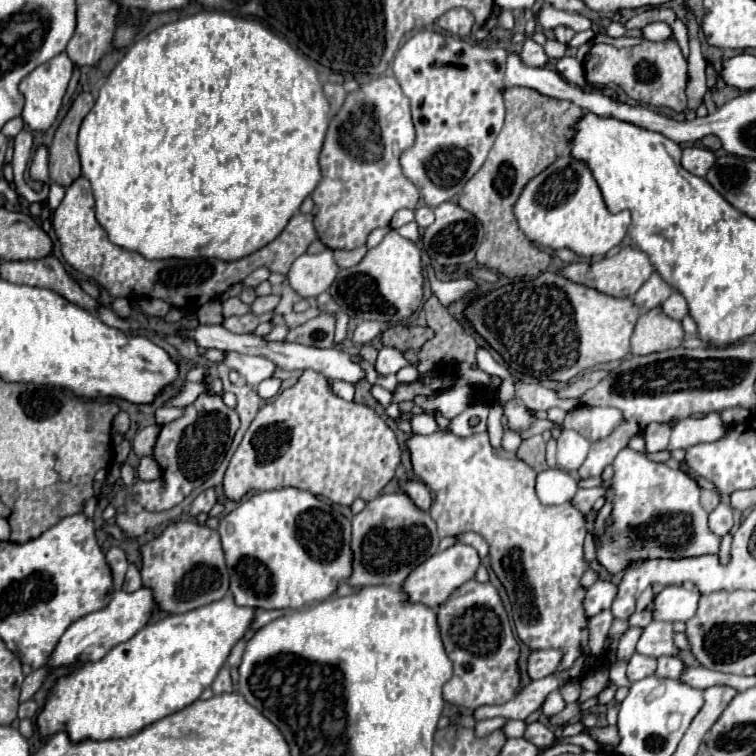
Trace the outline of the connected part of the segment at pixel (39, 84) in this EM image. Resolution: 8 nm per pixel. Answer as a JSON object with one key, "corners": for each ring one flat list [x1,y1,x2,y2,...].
{"corners":[[62,52,62,54,54,56,52,60,48,60,46,64,40,64,28,76,22,78,20,92,26,98,26,104,22,110,22,120,26,122,26,126,30,130,48,130,54,124,58,110,62,106,62,98,68,88,68,82,72,78,72,72,74,72,74,62,68,58,66,52]]}

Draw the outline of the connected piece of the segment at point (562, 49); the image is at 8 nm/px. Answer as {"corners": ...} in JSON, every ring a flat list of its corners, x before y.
{"corners":[[548,40,548,42,544,44,544,50,546,50,548,56,552,56,552,58,562,58,562,56,566,56,566,46,564,46,562,42,558,42,558,40]]}

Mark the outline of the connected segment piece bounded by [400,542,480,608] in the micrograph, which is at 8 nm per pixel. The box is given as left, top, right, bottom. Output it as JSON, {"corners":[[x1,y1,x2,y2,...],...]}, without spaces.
{"corners":[[458,542,444,552,436,552,426,562,422,562,418,568,414,568,400,588,402,588,402,592,408,594,408,602,426,604,428,608,438,608,460,584,474,578,474,572,478,568,478,564,480,564,478,552,472,546,466,546,466,544]]}

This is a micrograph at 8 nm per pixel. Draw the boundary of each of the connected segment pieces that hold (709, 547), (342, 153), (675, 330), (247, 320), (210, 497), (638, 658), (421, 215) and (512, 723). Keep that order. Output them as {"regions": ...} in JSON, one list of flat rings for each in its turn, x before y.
{"regions":[[[624,448,618,452,608,500,614,504,612,532,602,532,604,546,596,548,598,562,612,574,626,564,646,558,680,558,714,554,720,536,708,526,708,512,700,504,700,486,682,470,652,462,648,456]],[[378,76,358,90,350,92,338,110,336,116,330,118,326,140,320,154,322,180,312,192,312,200,318,208,314,216,314,226,318,238,332,250,354,250,366,244,366,238,376,228,386,228,392,216,400,208,414,210,420,200,420,190,404,176,400,166,400,156,412,148,416,142,416,130,410,116,410,100,404,96,400,84,394,76]],[[660,306,644,312,632,334,632,354,644,356,648,352,662,352,678,348,684,340,684,328,680,320,674,320,662,312]],[[269,312,261,316,256,314,244,314,244,316,228,316,222,320,222,326,234,334,248,334,254,332,254,328,260,322,270,322,273,319,274,312]],[[210,488,210,490,204,490,194,502,192,502,192,506,190,506,190,516,198,516,198,514,208,514,210,512,210,508,216,504,216,494,214,494,214,490]],[[636,652,628,662,628,678,630,678,630,682,642,680,644,676,652,676,656,672,656,668,658,668,658,660,656,658]],[[420,206,420,208,416,208,416,222,418,222,418,226,424,230,424,228,428,228,432,222,434,222,434,210,430,208,430,206]],[[508,720,508,724,502,730,508,738,520,738,526,732,526,722,524,720]]]}

